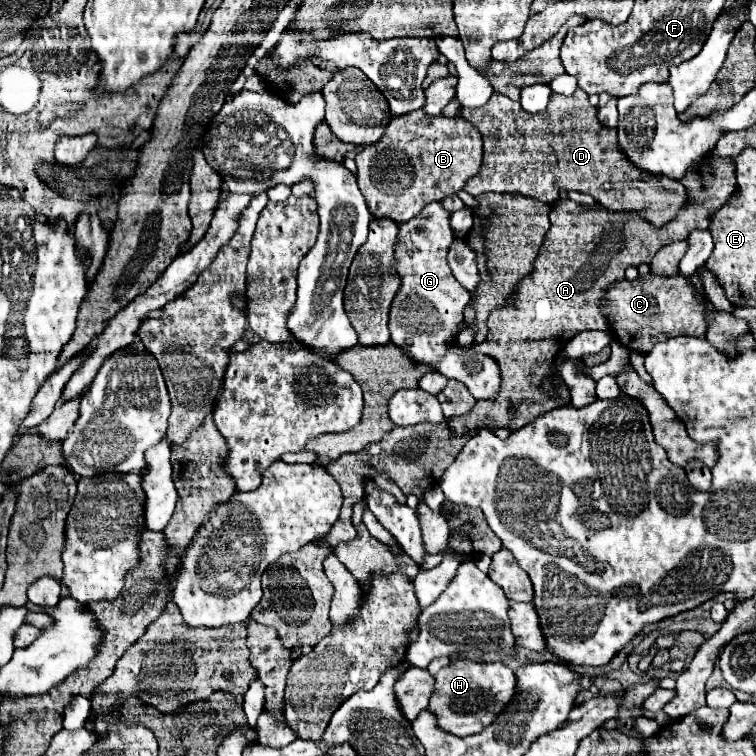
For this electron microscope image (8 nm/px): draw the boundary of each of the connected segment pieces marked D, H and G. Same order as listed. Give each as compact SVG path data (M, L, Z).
M577 88L571 96L551 94L551 104L537 114L525 112L519 102L493 92L489 102L481 108L461 108L461 116L475 124L475 128L483 136L483 164L479 168L479 174L475 174L463 190L479 196L485 192L499 192L499 194L523 194L535 200L541 200L545 204L551 204L559 200L559 190L577 190L583 194L589 194L597 200L597 204L603 204L609 210L629 210L639 212L655 226L663 226L669 220L677 216L677 212L685 204L685 188L681 182L667 180L665 176L647 176L647 172L639 172L635 164L627 164L627 156L619 152L617 142L617 130L605 128L595 118L595 108L589 104L587 94Z
M453 658L449 666L435 674L435 688L429 698L429 712L435 714L437 726L453 736L469 736L489 726L495 716L511 702L515 692L515 674L503 662L473 662Z
M433 202L433 204L427 204L421 210L421 214L417 214L409 222L399 224L399 244L395 244L395 270L401 276L401 286L399 286L399 292L395 294L395 300L393 300L391 312L389 312L391 342L397 348L401 348L415 364L431 366L433 370L437 370L439 374L443 374L447 378L461 380L475 398L479 398L479 400L493 398L499 392L499 382L501 382L499 366L495 364L495 360L491 360L489 356L479 354L471 348L459 348L455 344L457 334L461 330L461 322L463 322L463 310L469 304L471 296L455 280L449 264L447 264L449 246L455 242L455 232L451 230L449 216L451 214L443 208L441 202Z

